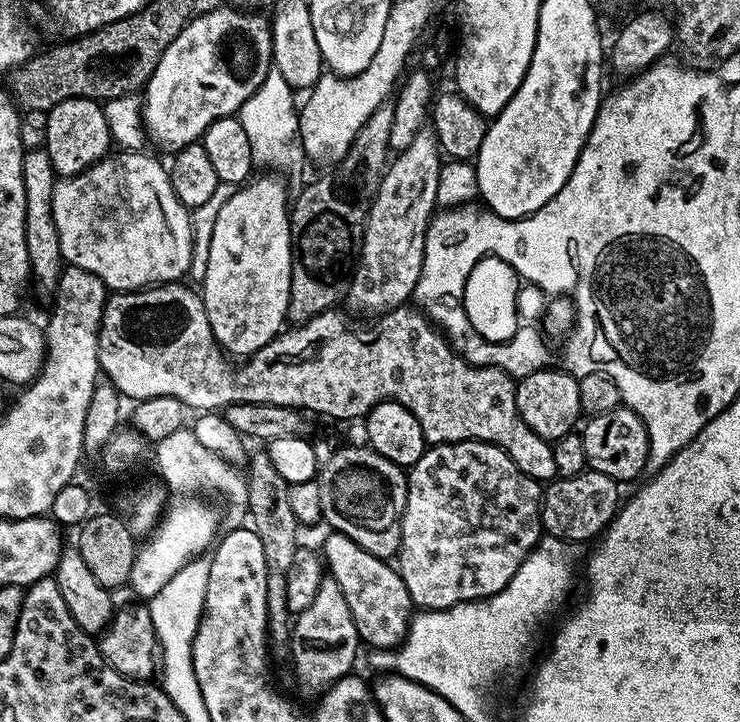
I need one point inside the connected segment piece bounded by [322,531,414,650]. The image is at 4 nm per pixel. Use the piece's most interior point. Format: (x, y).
(382, 607)

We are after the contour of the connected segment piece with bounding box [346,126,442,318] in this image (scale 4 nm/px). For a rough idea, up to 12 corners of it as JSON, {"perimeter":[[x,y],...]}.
{"perimeter":[[425,126],[368,207],[354,311],[413,299],[442,153]]}

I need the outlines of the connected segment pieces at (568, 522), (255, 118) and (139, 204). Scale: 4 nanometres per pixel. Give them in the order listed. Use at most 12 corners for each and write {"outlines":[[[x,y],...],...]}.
{"outlines":[[[591,470],[543,489],[549,536],[595,541],[620,510],[621,485]],[[275,70],[239,110],[253,165],[306,164],[298,100]],[[120,150],[54,190],[65,261],[113,293],[189,275],[168,168]]]}

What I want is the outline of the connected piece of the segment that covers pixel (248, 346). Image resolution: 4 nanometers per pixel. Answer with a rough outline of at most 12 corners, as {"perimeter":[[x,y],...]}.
{"perimeter":[[249,179],[218,213],[202,299],[225,353],[280,335],[290,196]]}

